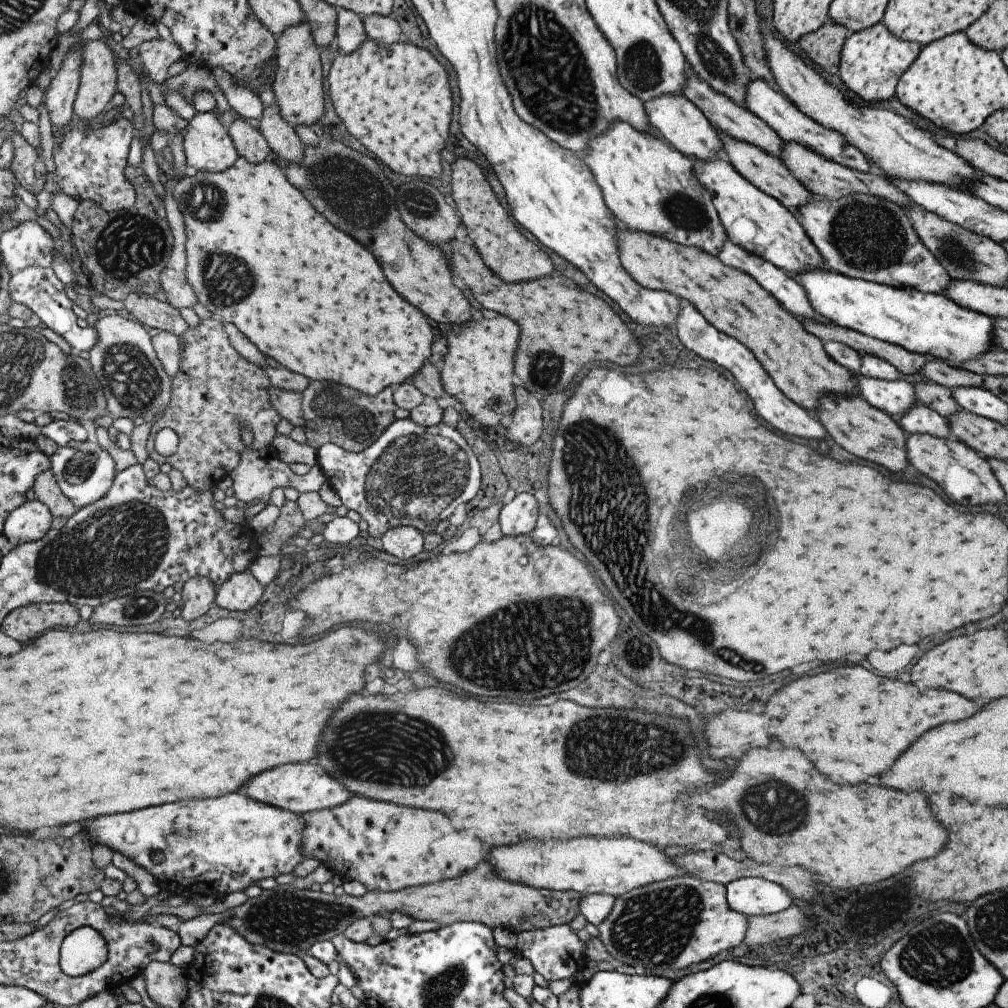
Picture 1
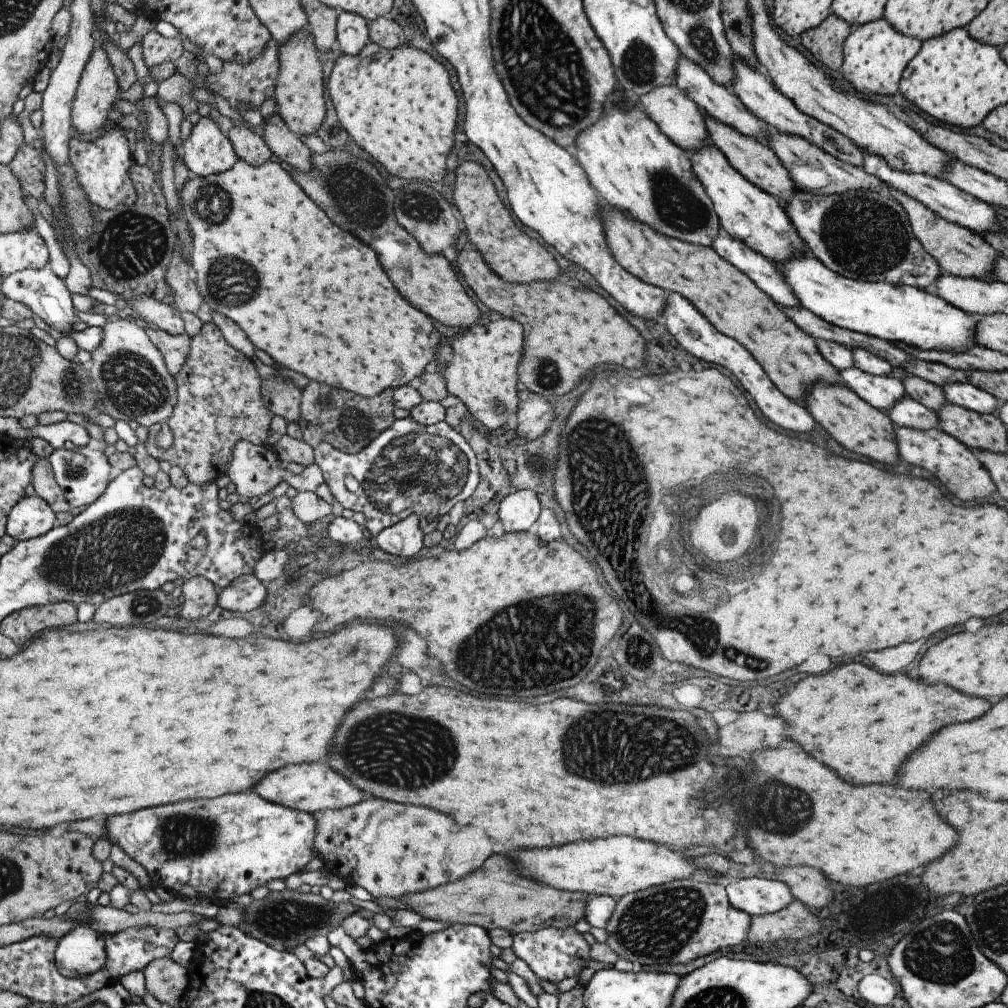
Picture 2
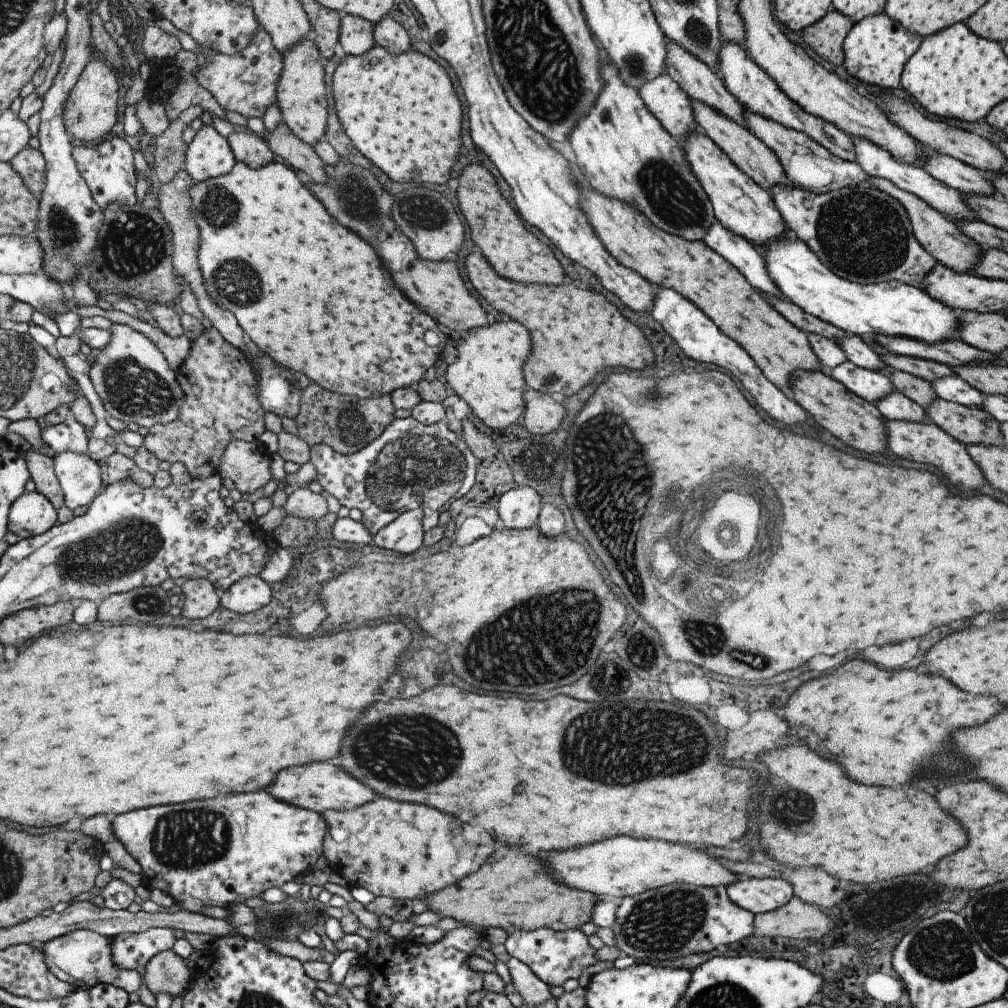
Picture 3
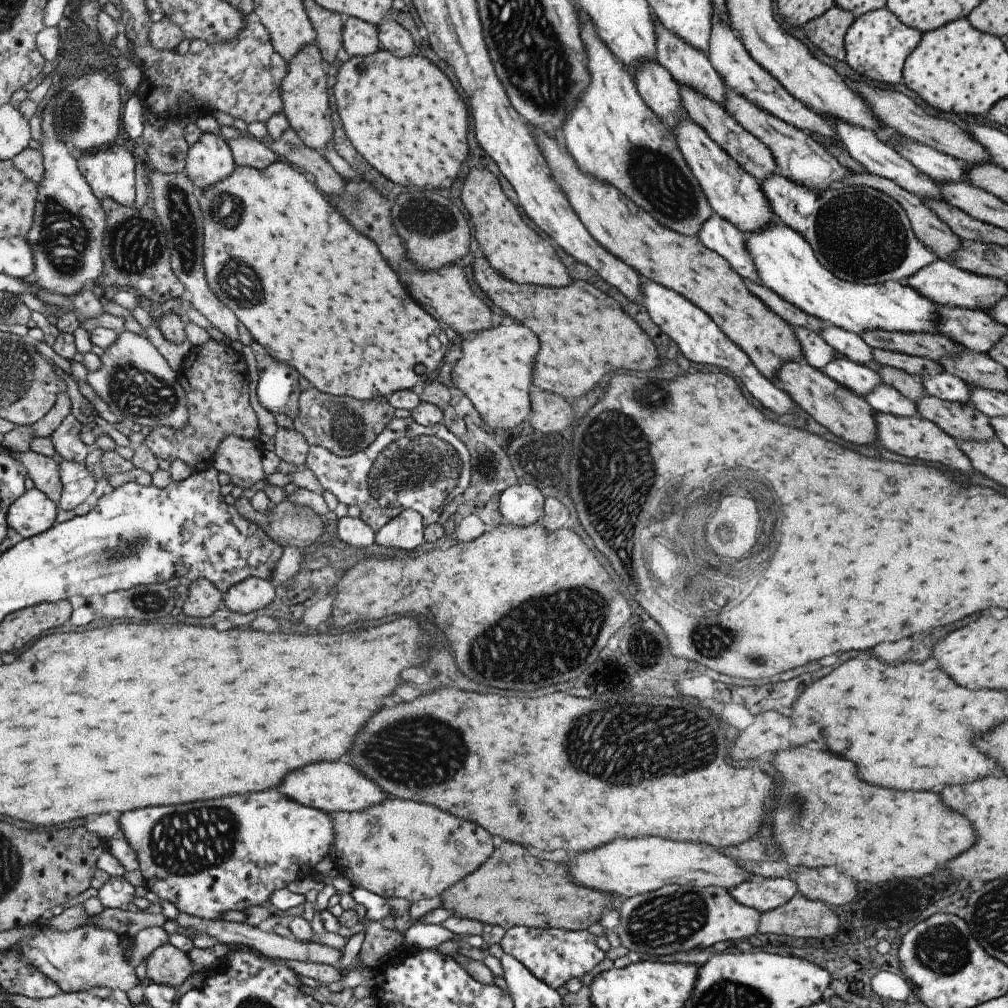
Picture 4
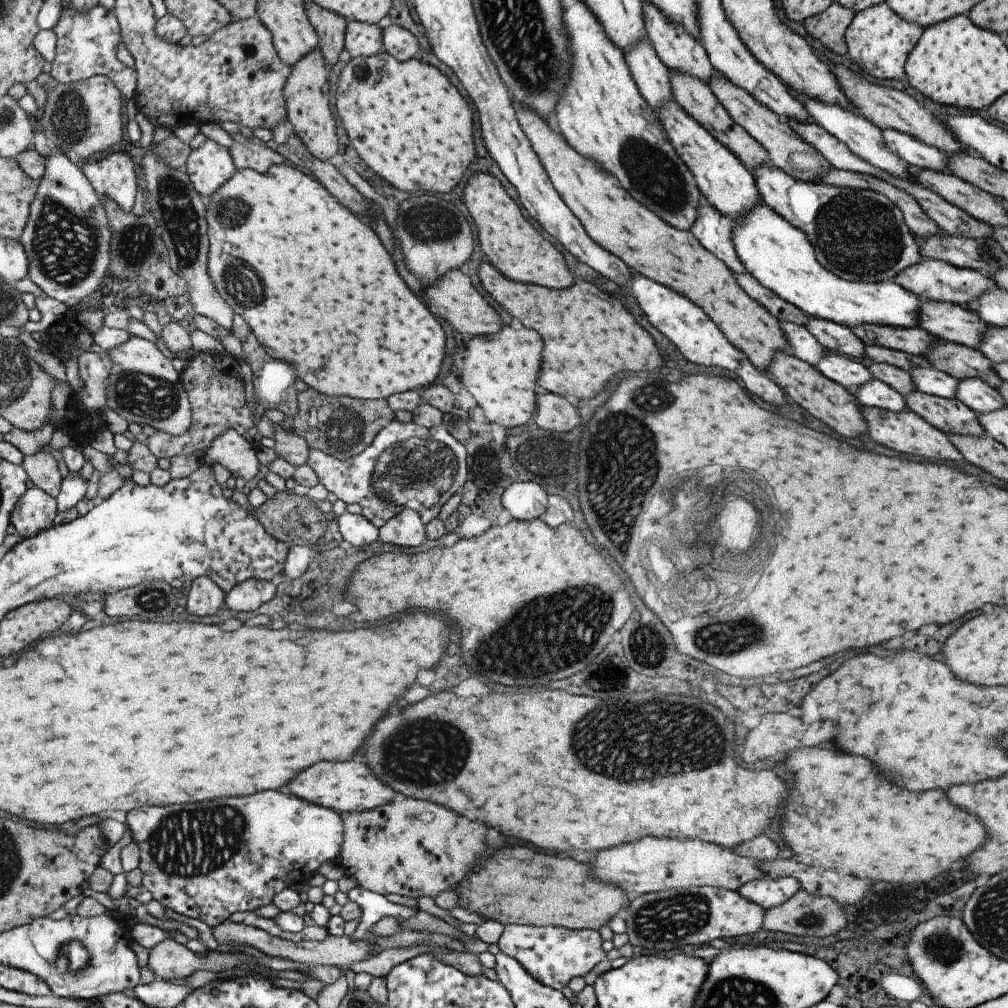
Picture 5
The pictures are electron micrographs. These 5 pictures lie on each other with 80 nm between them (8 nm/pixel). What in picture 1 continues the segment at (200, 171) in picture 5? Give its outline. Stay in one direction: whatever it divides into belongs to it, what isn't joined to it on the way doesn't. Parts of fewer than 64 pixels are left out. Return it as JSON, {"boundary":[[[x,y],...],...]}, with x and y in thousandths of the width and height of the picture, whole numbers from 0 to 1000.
{"boundary":[[[193,110],[193,113],[186,120],[186,125],[183,127],[181,135],[181,145],[185,162],[188,165],[191,165],[195,170],[214,172],[227,167],[235,159],[235,150],[231,145],[226,131],[217,122],[217,116],[214,110]]]}

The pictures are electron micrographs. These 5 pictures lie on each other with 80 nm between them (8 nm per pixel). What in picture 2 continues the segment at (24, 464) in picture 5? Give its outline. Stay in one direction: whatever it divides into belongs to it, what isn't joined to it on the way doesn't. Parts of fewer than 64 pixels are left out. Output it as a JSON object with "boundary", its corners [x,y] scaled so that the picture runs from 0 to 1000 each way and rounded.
{"boundary":[[[39,453],[32,464],[32,471],[30,476],[31,482],[33,482],[35,490],[41,496],[44,496],[54,509],[66,508],[72,513],[84,506],[85,502],[68,502],[64,493],[62,491],[59,481],[54,475],[51,461],[47,454]]]}

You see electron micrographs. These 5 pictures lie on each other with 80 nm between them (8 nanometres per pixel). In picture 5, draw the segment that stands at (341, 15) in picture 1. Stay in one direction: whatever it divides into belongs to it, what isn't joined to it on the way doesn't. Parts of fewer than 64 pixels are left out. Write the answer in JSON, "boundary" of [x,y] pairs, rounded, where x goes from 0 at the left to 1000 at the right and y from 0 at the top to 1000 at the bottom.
{"boundary":[[[343,21],[341,49],[350,57],[367,57],[380,50],[378,29],[372,23]]]}

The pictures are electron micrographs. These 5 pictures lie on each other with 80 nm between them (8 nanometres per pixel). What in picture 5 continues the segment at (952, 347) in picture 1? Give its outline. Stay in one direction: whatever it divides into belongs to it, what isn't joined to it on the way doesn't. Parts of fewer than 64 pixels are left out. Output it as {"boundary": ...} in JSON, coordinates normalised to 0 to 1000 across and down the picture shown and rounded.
{"boundary":[[[753,202],[727,220],[728,249],[740,270],[755,284],[762,286],[775,298],[794,306],[803,314],[824,318],[841,326],[857,321],[897,326],[911,323],[913,296],[910,293],[884,277],[851,281],[824,272],[811,260],[801,234],[761,203]]]}

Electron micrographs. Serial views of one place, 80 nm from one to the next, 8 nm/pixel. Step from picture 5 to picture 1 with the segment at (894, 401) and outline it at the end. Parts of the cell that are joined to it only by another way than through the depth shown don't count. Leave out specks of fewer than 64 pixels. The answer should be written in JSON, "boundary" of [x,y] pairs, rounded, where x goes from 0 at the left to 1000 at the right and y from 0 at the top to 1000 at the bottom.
{"boundary":[[[910,401],[890,416],[898,431],[910,430],[933,435],[943,435],[939,416],[918,402]]]}

